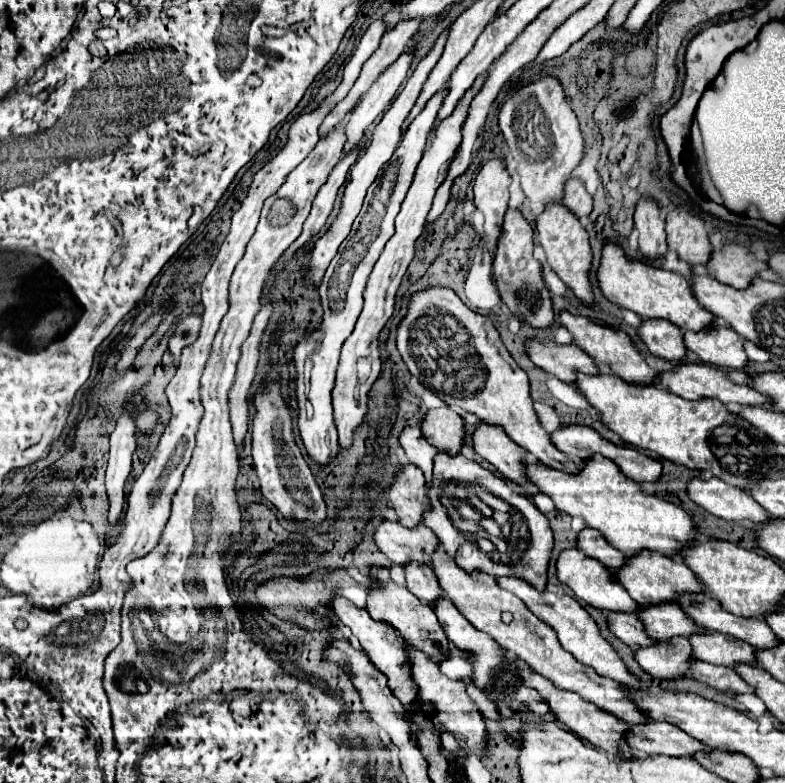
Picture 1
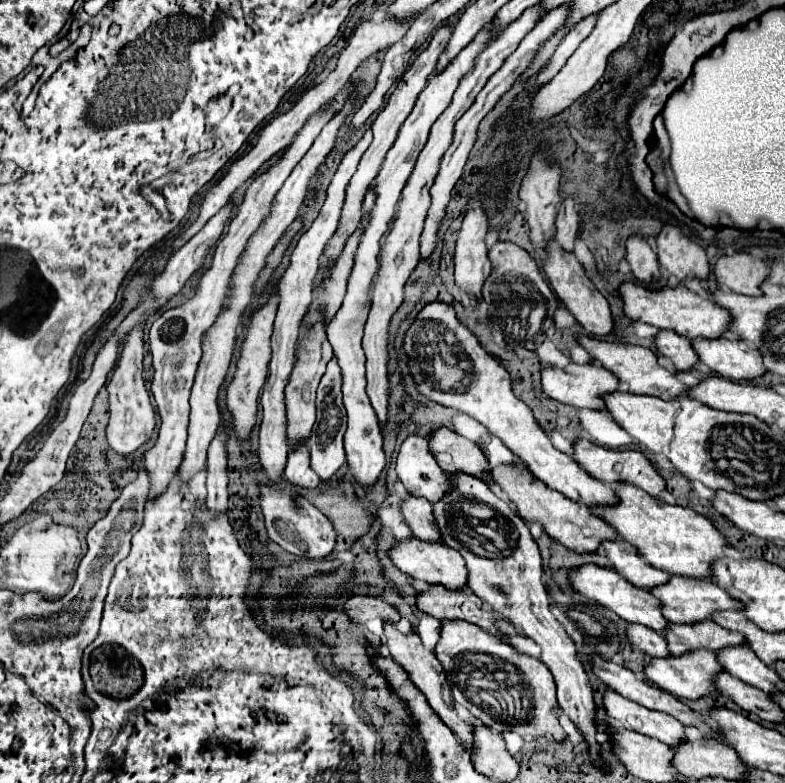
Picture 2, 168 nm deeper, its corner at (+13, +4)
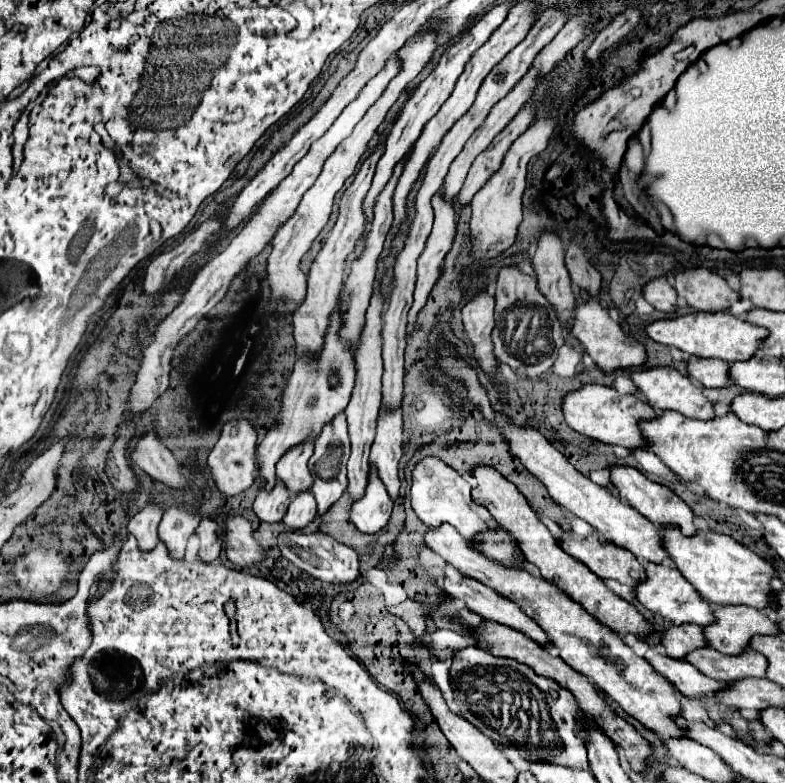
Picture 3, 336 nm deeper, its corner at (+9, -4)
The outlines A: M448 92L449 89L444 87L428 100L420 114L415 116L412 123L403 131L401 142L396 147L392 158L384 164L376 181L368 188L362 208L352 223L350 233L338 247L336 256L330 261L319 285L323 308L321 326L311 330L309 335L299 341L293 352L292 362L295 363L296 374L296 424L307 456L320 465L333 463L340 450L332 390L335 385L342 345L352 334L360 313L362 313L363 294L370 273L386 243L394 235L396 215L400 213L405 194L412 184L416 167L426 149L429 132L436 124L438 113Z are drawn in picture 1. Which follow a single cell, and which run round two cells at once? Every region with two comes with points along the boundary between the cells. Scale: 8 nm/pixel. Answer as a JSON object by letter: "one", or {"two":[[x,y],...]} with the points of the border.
{"A":"one"}

